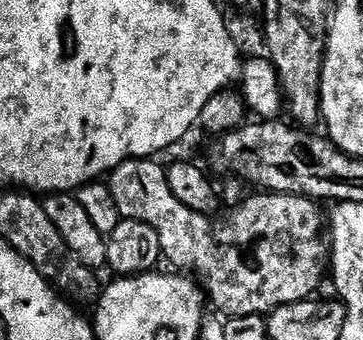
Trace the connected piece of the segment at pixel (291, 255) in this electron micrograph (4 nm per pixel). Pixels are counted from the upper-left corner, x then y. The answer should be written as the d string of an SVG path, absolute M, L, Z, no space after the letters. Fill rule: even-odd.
M133 158L120 164L110 171L108 185L112 200L116 200L116 208L120 208L120 216L152 224L152 228L156 228L156 236L160 236L162 258L170 261L174 265L171 267L179 271L189 272L199 279L202 277L200 285L209 305L226 314L227 319L257 314L269 316L273 310L286 304L313 299L319 293L322 281L328 277L334 256L334 241L330 238L327 211L322 211L315 199L295 194L254 192L227 218L192 212L188 204L180 204L180 200L176 200L172 188L168 188L166 166L154 158Z

